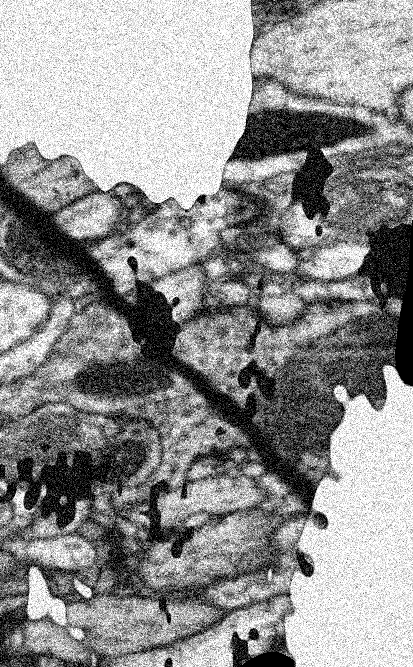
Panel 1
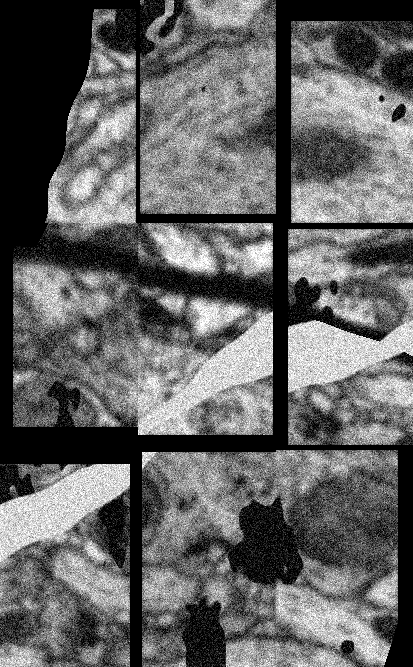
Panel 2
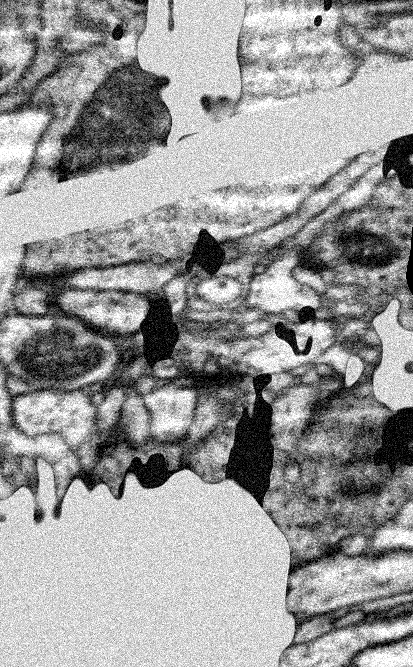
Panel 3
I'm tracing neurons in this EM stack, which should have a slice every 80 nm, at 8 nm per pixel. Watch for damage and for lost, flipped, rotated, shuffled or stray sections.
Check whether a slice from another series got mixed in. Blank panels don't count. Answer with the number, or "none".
none

